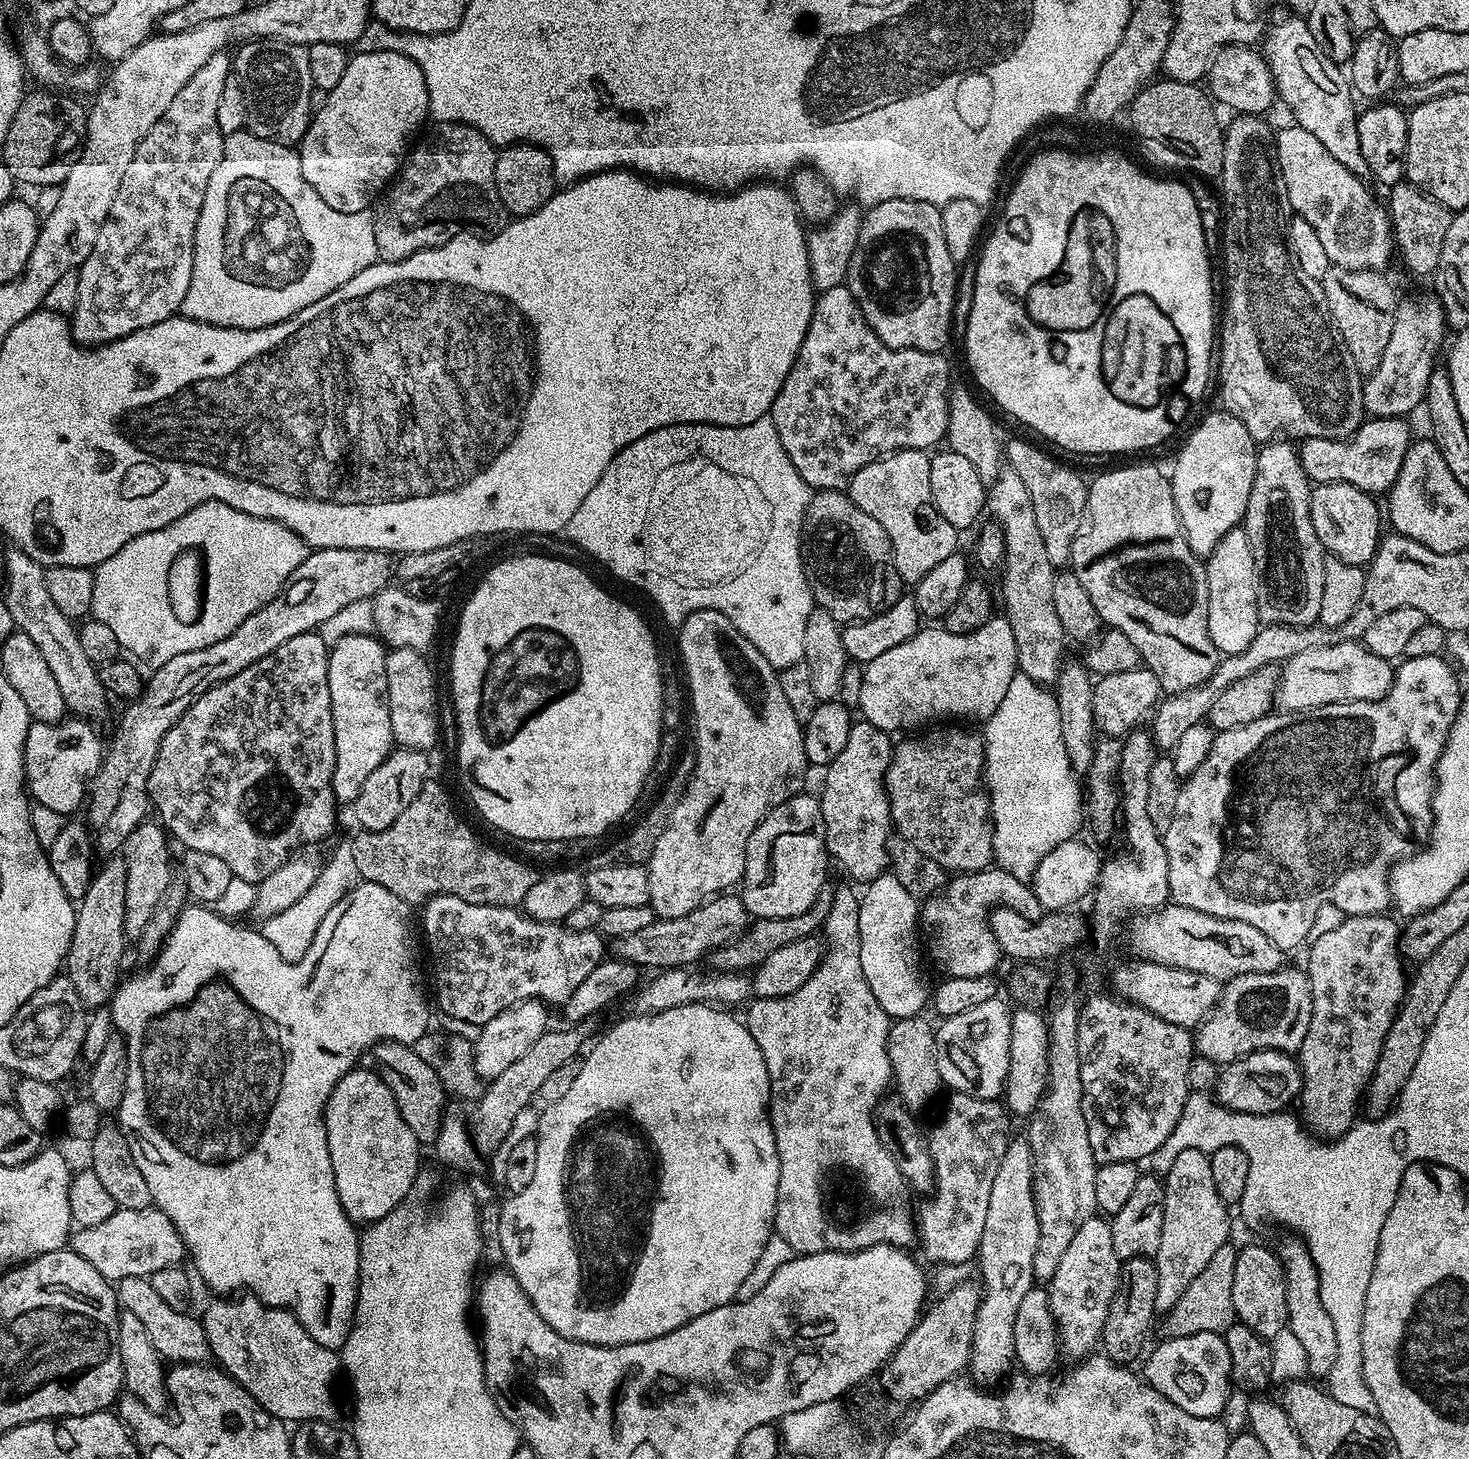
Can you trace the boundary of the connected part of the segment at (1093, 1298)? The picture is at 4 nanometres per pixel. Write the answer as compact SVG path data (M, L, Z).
M1099 1215L1082 1222L1070 1246L1066 1246L1066 1254L1062 1254L1058 1270L1054 1270L1052 1279L1046 1284L1048 1301L1056 1319L1056 1335L1060 1337L1060 1352L1063 1355L1083 1358L1095 1349L1092 1348L1095 1344L1097 1347L1104 1335L1106 1314L1120 1281L1121 1267L1122 1261L1118 1254L1114 1254L1111 1223Z

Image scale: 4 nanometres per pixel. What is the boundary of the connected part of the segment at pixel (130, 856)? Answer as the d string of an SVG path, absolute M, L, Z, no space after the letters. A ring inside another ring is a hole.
M145 822L136 827L126 838L122 855L126 864L126 914L124 918L124 934L129 941L139 941L142 930L146 928L152 913L161 907L164 891L172 880L174 860L168 849L170 836L159 823Z

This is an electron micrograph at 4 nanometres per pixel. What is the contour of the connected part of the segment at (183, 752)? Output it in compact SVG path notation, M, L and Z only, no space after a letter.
M319 631L298 634L298 638L290 638L290 642L282 642L278 650L266 654L254 666L246 666L242 674L234 674L226 682L214 685L209 692L202 694L178 718L178 722L162 738L158 746L158 758L154 758L154 766L148 779L148 798L154 812L157 812L159 823L173 837L184 843L187 850L202 850L202 854L215 854L222 858L226 866L230 866L233 877L237 881L245 880L250 886L271 877L278 866L282 866L292 855L305 846L312 846L315 840L324 840L332 832L336 824L336 808L338 801L332 789L334 778L334 714L330 706L330 678L328 677L328 653L330 646L320 637Z

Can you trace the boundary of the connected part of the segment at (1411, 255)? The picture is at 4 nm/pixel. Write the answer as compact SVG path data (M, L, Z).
M1407 182L1393 184L1387 192L1386 211L1392 221L1395 251L1414 275L1431 277L1438 266L1438 254L1442 254L1442 241L1446 238L1453 213L1421 188Z

